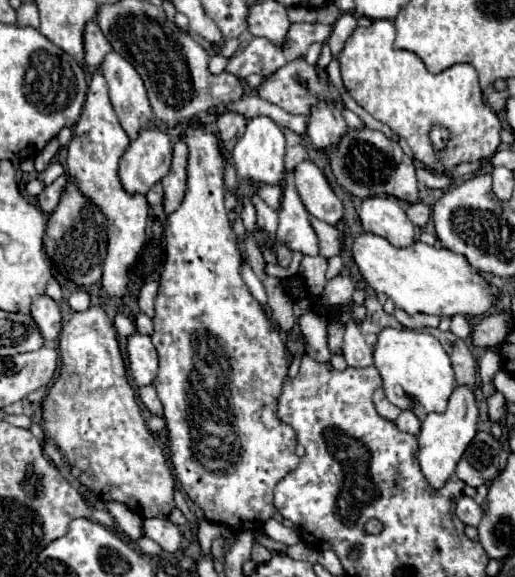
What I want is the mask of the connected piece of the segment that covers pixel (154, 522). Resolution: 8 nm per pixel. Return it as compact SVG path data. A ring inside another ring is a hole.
M144 518L142 528L144 528L144 534L154 542L158 542L164 552L176 552L180 548L182 532L168 518Z

